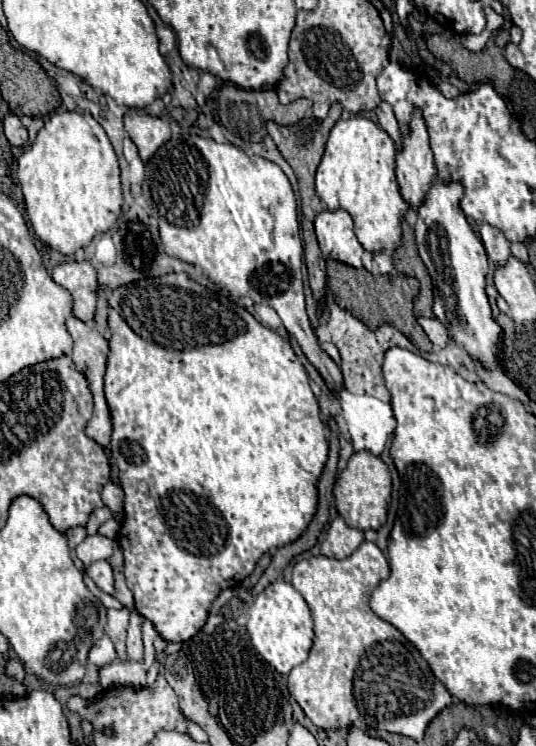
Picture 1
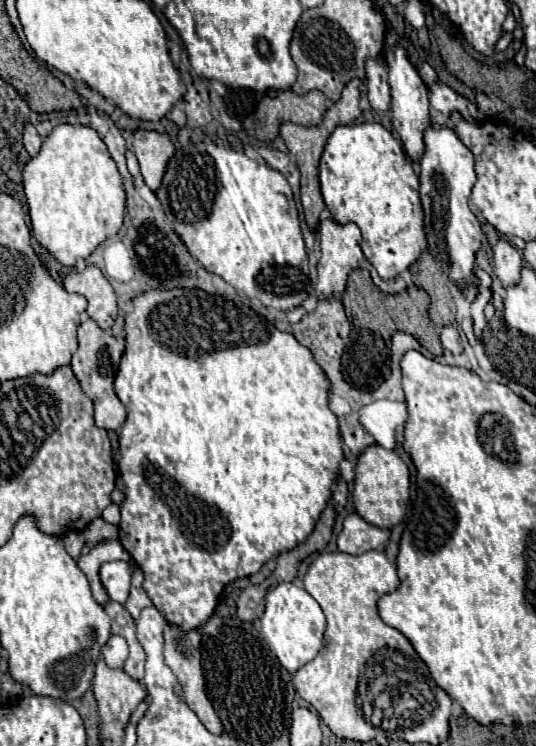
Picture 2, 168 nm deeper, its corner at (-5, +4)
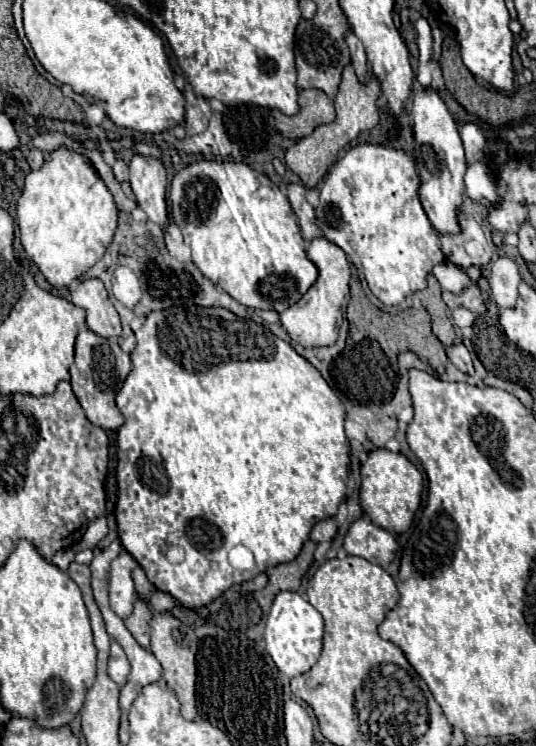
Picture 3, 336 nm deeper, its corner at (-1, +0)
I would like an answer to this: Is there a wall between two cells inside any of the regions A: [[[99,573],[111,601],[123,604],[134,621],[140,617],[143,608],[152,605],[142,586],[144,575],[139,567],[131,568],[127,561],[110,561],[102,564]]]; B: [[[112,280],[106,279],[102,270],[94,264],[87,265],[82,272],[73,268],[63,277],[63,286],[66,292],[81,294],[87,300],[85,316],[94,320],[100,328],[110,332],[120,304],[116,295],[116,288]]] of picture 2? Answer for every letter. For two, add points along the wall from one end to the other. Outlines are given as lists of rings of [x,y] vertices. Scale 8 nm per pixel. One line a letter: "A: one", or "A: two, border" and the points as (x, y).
A: two, border (131, 568), (128, 595), (123, 605)
B: one

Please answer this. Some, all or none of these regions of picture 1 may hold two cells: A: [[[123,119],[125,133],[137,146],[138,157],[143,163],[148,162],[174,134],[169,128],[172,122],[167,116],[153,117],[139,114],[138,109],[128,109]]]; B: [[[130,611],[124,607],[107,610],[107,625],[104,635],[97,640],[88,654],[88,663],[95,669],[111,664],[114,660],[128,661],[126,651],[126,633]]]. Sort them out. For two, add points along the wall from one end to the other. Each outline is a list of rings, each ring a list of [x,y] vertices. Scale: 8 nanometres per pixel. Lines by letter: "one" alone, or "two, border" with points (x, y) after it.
A: one
B: two, border (104, 635), (112, 642), (118, 659)

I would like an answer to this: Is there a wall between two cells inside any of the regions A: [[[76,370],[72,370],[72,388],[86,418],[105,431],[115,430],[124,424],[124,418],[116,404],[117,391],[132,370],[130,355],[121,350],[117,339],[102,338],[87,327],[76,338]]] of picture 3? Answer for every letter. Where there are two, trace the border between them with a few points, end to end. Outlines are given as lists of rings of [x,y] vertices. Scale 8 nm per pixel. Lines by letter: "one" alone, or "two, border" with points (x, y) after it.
A: one

